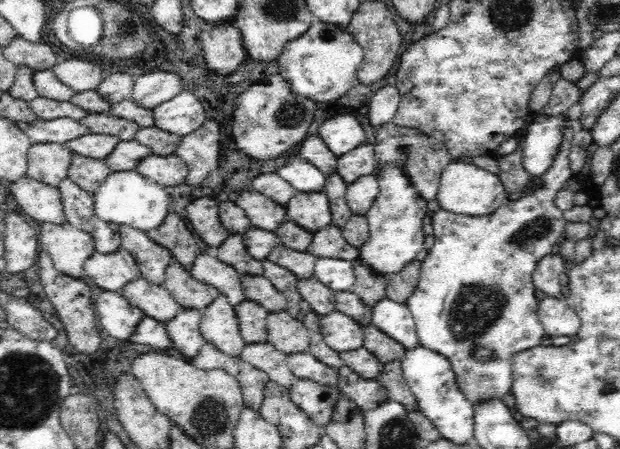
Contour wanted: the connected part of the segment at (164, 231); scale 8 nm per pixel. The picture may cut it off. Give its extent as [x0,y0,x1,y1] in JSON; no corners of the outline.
[147,212,200,271]

